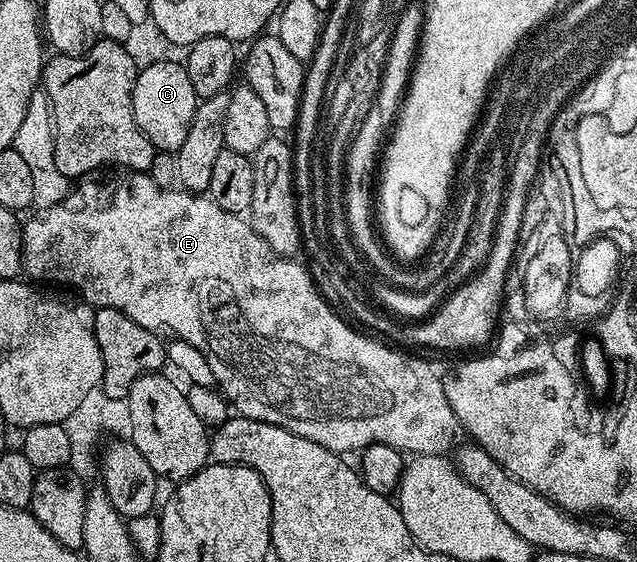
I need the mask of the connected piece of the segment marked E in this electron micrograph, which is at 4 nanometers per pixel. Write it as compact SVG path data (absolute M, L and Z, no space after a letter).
M128 172L113 186L112 197L104 205L100 205L100 200L94 193L76 190L61 204L37 211L35 214L37 216L32 216L29 220L25 219L22 224L24 230L23 271L29 272L33 276L31 277L33 281L53 280L56 284L69 284L70 287L80 291L77 292L79 299L96 308L118 310L126 314L126 318L130 318L138 326L157 334L173 332L171 335L175 339L185 340L202 352L216 379L215 387L239 415L258 422L282 426L302 438L310 438L310 442L318 442L318 446L326 446L326 450L341 454L359 453L370 444L394 446L405 454L422 456L442 456L451 453L457 447L461 439L459 436L462 436L462 425L446 398L441 373L436 373L426 361L399 352L399 350L404 351L399 347L387 348L386 345L363 336L360 333L363 331L359 327L349 323L325 300L323 294L316 288L308 268L301 261L299 264L299 259L278 255L252 229L251 223L243 215L222 210L222 206L215 204L206 194L185 192L176 186L160 187L155 184L154 178L148 172Z

